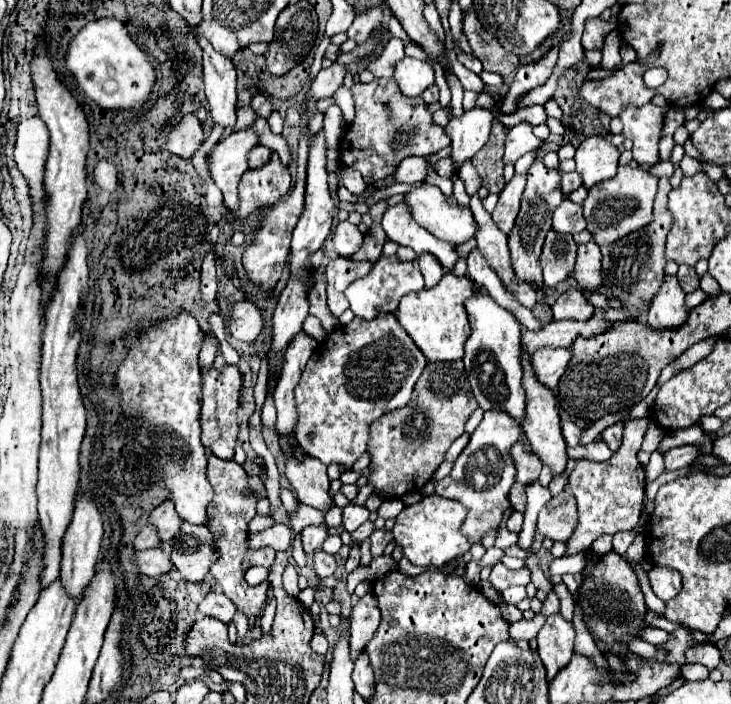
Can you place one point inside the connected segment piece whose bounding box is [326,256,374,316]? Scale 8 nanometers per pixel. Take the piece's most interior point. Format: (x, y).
(341, 271)

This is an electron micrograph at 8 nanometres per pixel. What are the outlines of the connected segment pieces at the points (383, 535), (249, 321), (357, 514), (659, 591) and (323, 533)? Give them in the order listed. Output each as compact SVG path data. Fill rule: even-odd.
M374 530L374 534L370 536L370 552L372 552L372 558L380 556L390 540L392 540L392 534L390 532L386 532L386 530Z
M242 300L232 304L228 314L228 326L230 326L230 334L236 340L252 342L262 332L262 318L252 302Z
M348 504L342 512L342 524L348 532L354 532L360 524L364 524L368 520L370 512L366 506L356 506L356 504Z
M654 566L650 572L650 584L652 584L652 590L658 598L662 600L672 600L680 594L680 588L682 588L682 576L680 572L672 570L672 568L664 568L664 566Z
M318 524L318 526L306 526L302 530L302 544L304 544L304 552L316 552L322 548L322 542L328 538L328 526L326 524Z

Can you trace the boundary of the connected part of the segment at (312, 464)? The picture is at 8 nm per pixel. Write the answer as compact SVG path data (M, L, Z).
M280 436L280 448L286 456L286 478L290 480L296 498L322 512L328 510L332 506L332 498L328 494L330 480L326 476L326 466L308 454L296 460L296 450L292 450L292 446L298 446L296 436Z

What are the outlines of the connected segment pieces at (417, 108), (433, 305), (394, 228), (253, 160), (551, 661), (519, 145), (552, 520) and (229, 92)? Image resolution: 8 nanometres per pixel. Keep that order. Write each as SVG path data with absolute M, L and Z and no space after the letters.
M374 78L370 84L354 82L350 92L354 96L356 118L344 132L340 162L352 170L358 170L366 184L374 184L378 180L384 180L386 176L392 176L406 156L424 158L450 144L446 132L434 124L432 112L426 110L426 102L422 100L422 96L402 96L392 78Z
M446 272L434 288L412 292L410 296L404 296L404 300L400 302L396 318L430 362L462 360L464 344L470 336L470 322L464 302L472 298L476 290L478 284L470 276L454 276L452 272Z
M406 202L390 206L384 212L382 228L390 240L398 242L400 246L414 248L416 254L432 252L440 260L444 270L452 270L454 262L458 260L458 254L454 252L454 244L448 244L448 242L432 236L432 232L428 232L426 228L422 228L414 220L412 210L408 208Z
M256 144L256 146L248 152L248 164L250 164L250 168L260 168L262 164L266 164L266 162L270 160L270 154L272 154L272 152L270 152L268 148Z
M552 614L538 632L538 654L546 666L548 680L562 670L574 654L574 624L566 622L562 614Z
M522 122L518 126L512 126L506 136L506 152L504 152L504 162L516 162L520 156L526 152L532 152L544 144L544 140L536 138L532 134L532 126Z
M564 490L554 496L538 514L538 532L550 540L566 542L576 528L576 498Z
M198 40L204 50L204 88L208 110L216 126L232 128L236 124L236 70L206 40Z

